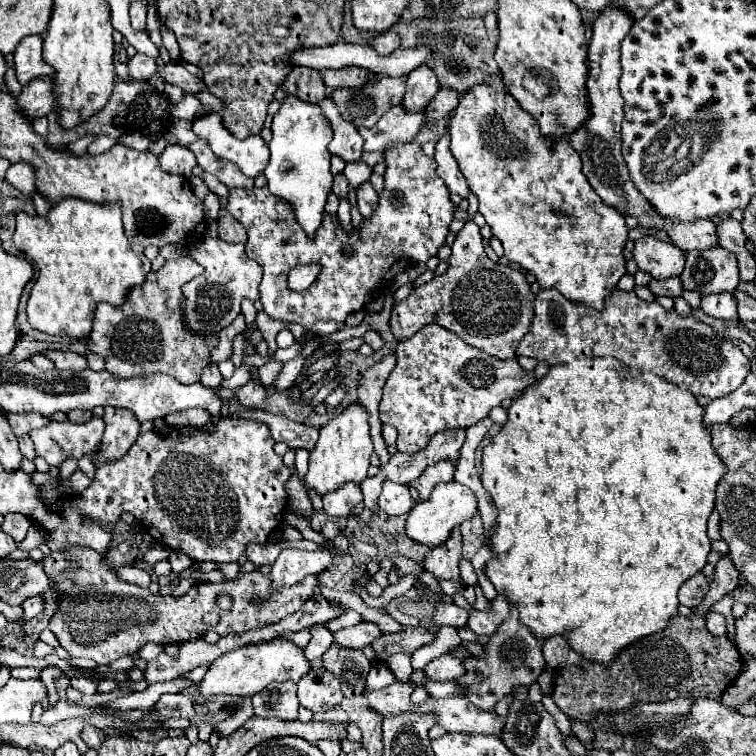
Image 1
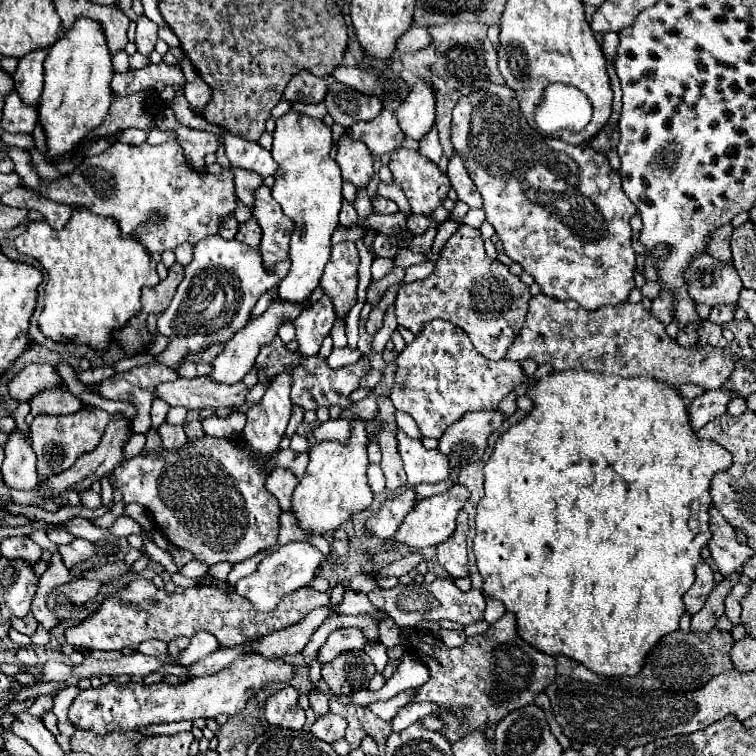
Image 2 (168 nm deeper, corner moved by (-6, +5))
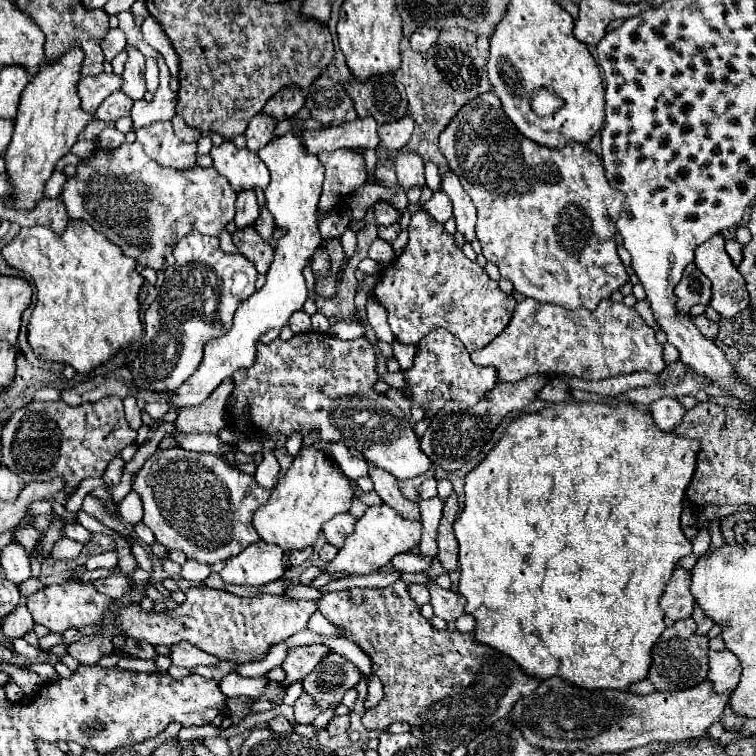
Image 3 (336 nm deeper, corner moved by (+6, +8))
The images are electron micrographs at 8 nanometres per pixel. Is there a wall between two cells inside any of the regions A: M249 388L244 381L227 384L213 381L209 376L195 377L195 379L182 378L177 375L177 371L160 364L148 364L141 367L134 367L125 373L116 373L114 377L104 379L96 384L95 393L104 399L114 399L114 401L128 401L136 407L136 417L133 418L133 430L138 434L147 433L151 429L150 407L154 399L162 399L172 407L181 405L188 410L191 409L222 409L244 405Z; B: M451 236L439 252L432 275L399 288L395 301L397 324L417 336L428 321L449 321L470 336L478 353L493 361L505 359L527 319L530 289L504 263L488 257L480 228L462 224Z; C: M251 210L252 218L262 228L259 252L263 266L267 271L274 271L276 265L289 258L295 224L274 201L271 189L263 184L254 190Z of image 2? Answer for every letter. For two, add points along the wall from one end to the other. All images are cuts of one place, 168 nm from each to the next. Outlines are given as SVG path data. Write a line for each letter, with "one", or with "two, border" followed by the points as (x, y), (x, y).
A: two, border (179, 377), (162, 383), (157, 390), (158, 396)
B: one
C: one

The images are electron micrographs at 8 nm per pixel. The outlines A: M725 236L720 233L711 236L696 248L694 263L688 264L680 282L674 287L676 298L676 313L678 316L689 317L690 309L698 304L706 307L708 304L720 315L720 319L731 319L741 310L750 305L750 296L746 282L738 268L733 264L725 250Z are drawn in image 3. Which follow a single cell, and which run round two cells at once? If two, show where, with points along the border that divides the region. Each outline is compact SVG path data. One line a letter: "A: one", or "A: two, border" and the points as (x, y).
A: two, border (694, 262), (710, 283), (711, 298), (709, 303)

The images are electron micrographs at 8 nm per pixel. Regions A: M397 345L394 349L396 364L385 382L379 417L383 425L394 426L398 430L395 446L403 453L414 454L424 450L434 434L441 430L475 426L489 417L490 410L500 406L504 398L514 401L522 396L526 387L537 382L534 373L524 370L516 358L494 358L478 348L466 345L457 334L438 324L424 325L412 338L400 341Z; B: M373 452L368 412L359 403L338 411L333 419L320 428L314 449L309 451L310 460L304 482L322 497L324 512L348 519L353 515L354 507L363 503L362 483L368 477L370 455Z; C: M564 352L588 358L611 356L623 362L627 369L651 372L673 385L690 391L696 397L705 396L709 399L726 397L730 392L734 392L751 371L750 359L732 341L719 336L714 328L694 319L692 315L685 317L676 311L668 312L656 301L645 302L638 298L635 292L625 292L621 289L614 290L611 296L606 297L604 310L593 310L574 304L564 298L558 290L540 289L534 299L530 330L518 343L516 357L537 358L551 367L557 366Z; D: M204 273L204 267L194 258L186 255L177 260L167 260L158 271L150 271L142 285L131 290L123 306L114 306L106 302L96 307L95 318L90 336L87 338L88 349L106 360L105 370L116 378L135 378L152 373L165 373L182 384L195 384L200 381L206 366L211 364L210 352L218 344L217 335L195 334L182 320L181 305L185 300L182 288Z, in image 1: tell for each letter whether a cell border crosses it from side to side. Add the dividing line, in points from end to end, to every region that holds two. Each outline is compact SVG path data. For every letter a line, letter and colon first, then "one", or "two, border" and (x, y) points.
A: one
B: two, border (361, 485), (347, 481), (336, 489), (328, 491), (322, 497)
C: one
D: one

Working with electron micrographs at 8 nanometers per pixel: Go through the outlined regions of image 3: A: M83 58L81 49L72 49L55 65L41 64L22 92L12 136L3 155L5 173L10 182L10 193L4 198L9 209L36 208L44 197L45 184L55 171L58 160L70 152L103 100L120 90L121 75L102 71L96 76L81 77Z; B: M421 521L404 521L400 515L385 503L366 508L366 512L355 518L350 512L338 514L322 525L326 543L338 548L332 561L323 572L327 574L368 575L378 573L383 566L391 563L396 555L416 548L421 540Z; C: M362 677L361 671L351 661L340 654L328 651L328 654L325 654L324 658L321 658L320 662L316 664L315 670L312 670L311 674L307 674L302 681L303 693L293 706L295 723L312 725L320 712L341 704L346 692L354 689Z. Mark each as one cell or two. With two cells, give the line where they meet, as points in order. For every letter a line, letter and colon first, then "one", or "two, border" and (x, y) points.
A: two, border (80, 76), (76, 83), (76, 93), (80, 100), (79, 105), (91, 114)
B: two, border (357, 519), (353, 530), (338, 549)
C: two, border (303, 693), (307, 693), (321, 711)

